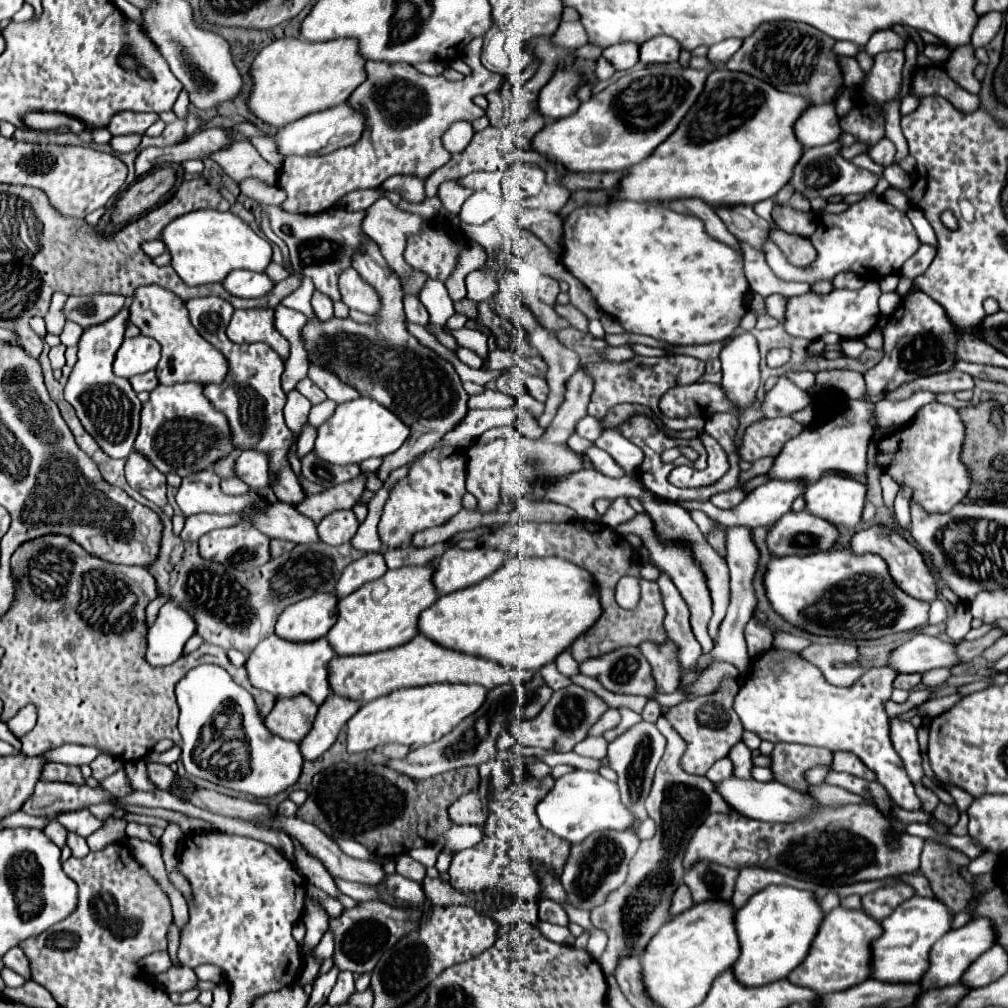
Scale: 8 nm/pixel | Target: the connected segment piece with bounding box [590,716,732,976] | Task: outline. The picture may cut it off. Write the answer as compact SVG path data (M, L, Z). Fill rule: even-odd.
M660 716L656 726L668 742L666 752L656 768L652 790L646 798L648 816L656 820L656 836L650 840L642 840L638 852L630 860L626 882L618 890L610 892L604 904L590 910L592 924L608 934L608 946L598 958L598 964L602 966L606 976L614 972L614 964L618 964L618 956L622 956L622 952L634 952L636 956L642 956L642 948L646 948L650 936L654 936L654 932L658 932L658 928L670 920L666 912L670 908L674 888L678 888L684 876L684 848L688 846L688 840L692 838L696 828L706 820L706 816L714 812L732 812L730 804L708 778L688 774L680 768L684 740L678 736L678 732L674 732L668 720Z

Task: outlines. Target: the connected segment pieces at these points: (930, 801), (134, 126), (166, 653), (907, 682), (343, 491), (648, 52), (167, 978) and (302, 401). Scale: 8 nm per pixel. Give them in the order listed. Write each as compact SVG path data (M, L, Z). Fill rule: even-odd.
M918 784L916 786L916 794L918 794L918 798L922 800L922 810L926 810L926 812L934 812L934 808L938 806L938 796L936 796L936 792L932 790L932 788L928 788L928 786L924 786L924 784Z
M118 112L110 118L108 130L112 134L144 134L146 128L156 120L156 114L144 114L144 112Z
M174 602L160 608L154 626L148 630L146 662L152 666L166 666L182 656L186 640L194 634L194 620L188 612L182 612Z
M898 674L893 682L894 689L903 689L909 691L921 683L922 674Z
M360 474L354 480L348 480L344 484L338 484L334 488L328 488L320 494L308 496L306 500L302 500L296 508L310 516L316 524L322 520L322 516L340 510L340 508L352 508L364 494L366 488L366 476Z
M654 36L640 46L640 62L644 64L674 62L678 60L678 56L680 56L678 42L670 40L668 36Z
M172 966L170 970L158 974L156 980L158 986L162 986L166 992L182 992L196 986L196 974L188 966L180 966L180 968Z
M296 389L287 393L287 402L283 410L284 419L288 428L296 434L297 439L303 425L308 420L311 407L310 401Z

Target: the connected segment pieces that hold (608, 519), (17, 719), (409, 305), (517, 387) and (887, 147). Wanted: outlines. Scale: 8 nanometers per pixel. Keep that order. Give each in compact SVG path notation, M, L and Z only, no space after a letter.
M626 497L616 498L608 508L608 512L602 516L602 524L608 528L616 528L622 522L632 520L636 512L630 508Z
M28 704L14 716L14 718L10 718L6 724L8 724L8 728L10 728L10 732L16 736L16 738L20 738L20 736L24 736L26 732L30 732L34 728L37 722L37 710L34 705Z
M406 296L404 312L406 312L406 318L410 322L416 322L416 324L422 324L422 326L428 324L428 312L426 312L424 304L418 300L418 296Z
M510 368L504 376L500 376L494 382L488 382L486 388L510 394L514 398L524 398L526 396L526 386L524 386L524 372L520 368Z
M882 138L882 140L868 152L868 156L870 156L874 162L882 164L882 166L890 166L890 164L894 162L894 154L896 154L896 148L894 148L892 140L888 140L888 138Z

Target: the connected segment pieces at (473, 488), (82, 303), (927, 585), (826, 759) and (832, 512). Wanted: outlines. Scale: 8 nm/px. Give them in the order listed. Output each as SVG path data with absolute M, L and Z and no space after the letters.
M504 438L468 448L466 488L478 498L478 510L496 510L500 500L500 470L504 464Z
M98 294L98 296L70 296L64 304L66 320L90 328L114 318L122 310L122 296Z
M870 526L866 530L860 530L852 536L850 540L850 550L854 554L876 554L880 556L886 564L888 564L888 572L892 576L892 580L896 582L896 586L906 592L908 596L916 598L916 600L922 600L922 602L932 602L938 598L938 588L936 588L936 578L930 574L928 566L924 564L924 558L922 554L904 540L904 536L896 534L894 530L890 528L884 528L884 526Z
M776 744L772 752L772 772L778 782L784 782L794 788L808 788L802 778L802 772L816 764L830 764L832 752L818 746L800 746L800 744Z
M826 474L822 476L822 480L806 488L804 500L806 500L806 512L810 512L812 516L826 520L834 528L852 528L860 522L862 516L862 508L866 502L866 484L840 474Z

